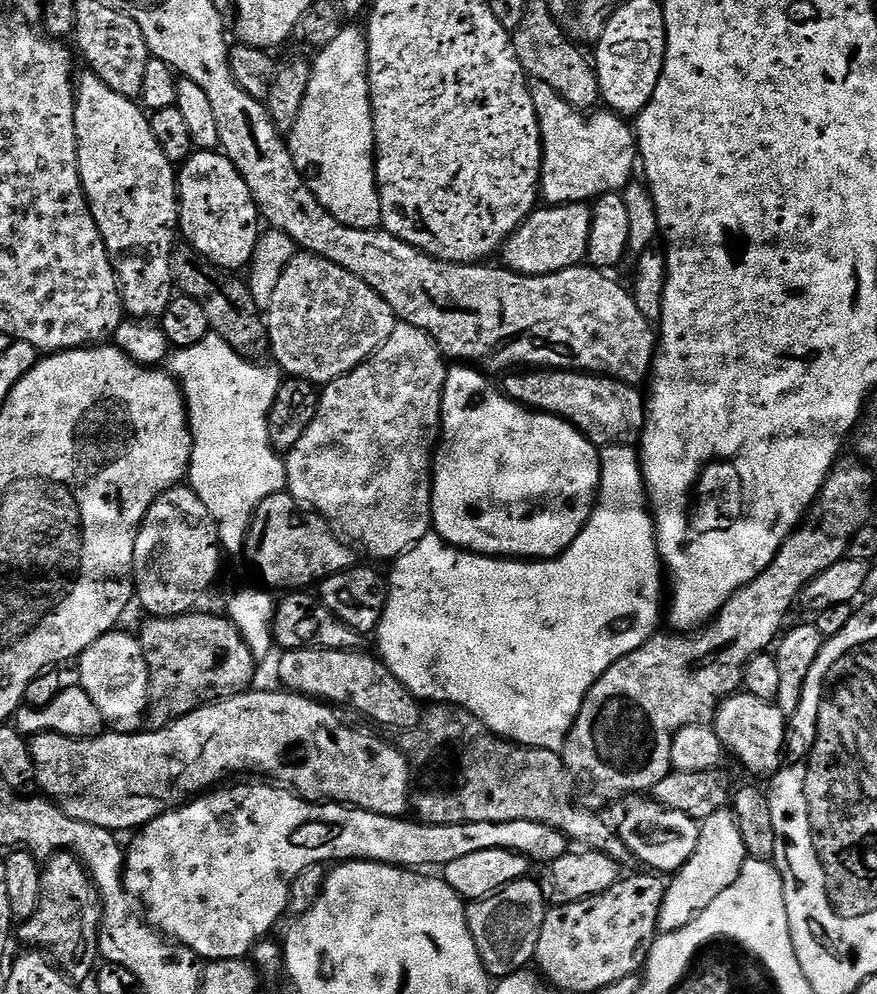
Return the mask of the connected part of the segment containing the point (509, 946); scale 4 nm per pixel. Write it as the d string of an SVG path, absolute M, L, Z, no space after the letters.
M525 878L508 884L493 896L471 901L467 905L468 925L474 938L474 946L478 946L478 958L482 958L482 966L489 977L503 978L523 972L536 959L538 934L542 934L542 922L546 922L546 914L550 905L544 898L544 889L532 878Z

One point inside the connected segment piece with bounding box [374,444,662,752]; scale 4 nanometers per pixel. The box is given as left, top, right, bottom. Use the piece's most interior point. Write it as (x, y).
(518, 643)

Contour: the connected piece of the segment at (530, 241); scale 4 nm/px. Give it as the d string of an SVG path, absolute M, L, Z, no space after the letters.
M587 203L537 207L505 240L503 267L523 276L545 276L583 265L588 255L591 221L592 210Z

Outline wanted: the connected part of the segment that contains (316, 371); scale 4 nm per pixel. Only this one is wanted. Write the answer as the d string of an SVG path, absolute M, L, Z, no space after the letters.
M303 250L295 253L291 262L284 267L264 317L269 351L277 367L293 379L315 384L325 384L352 372L385 344L398 323L390 304L357 275L322 256Z

